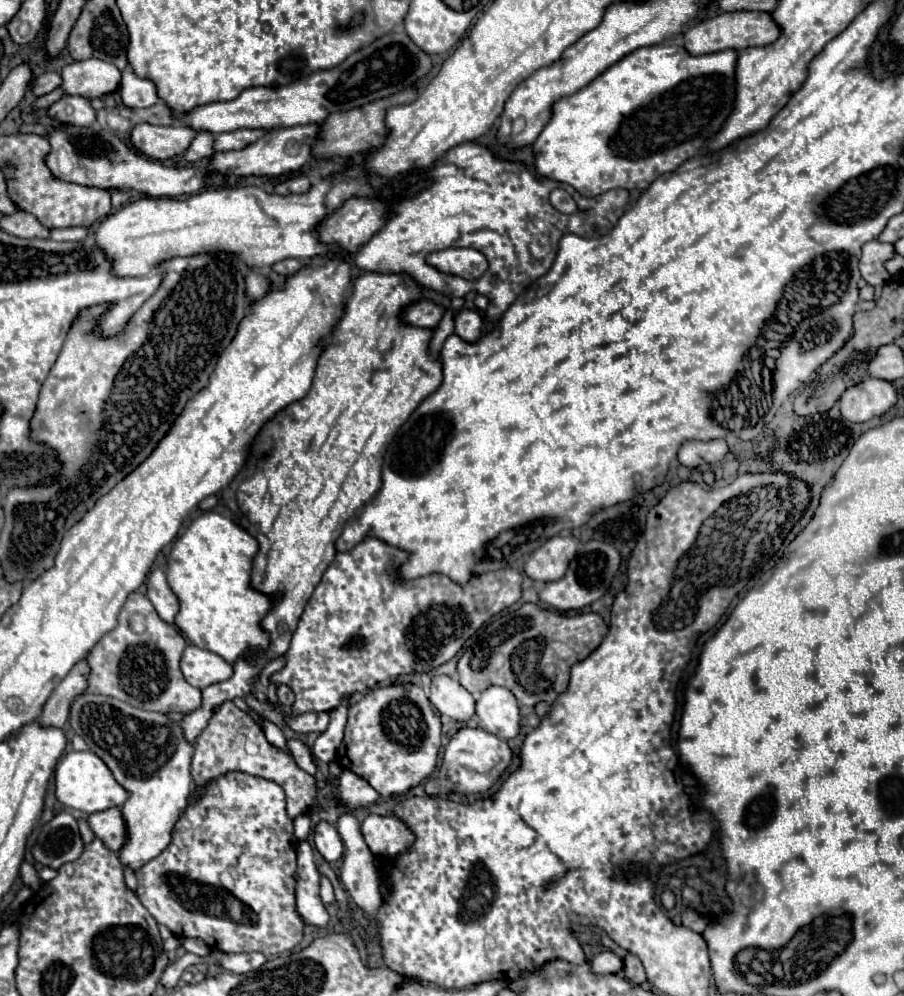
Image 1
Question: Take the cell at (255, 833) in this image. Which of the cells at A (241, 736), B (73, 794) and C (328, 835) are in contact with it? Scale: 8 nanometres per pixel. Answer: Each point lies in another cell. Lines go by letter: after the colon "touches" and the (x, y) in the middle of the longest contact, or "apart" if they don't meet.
A: touches (257, 777)
B: apart
C: apart

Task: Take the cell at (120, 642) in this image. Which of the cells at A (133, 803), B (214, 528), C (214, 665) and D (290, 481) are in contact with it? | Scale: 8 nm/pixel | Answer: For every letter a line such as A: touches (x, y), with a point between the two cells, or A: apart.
A: touches (126, 703)
B: touches (181, 633)
C: touches (183, 674)
D: touches (196, 707)

